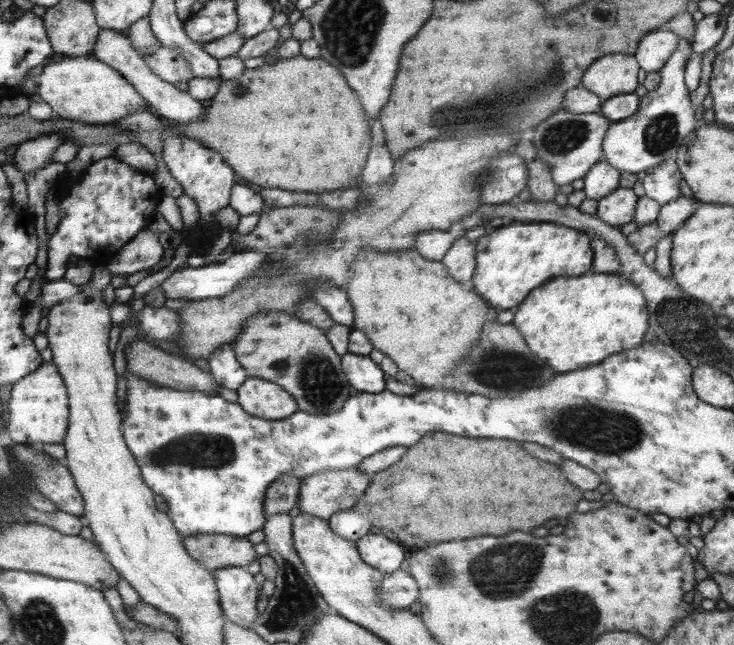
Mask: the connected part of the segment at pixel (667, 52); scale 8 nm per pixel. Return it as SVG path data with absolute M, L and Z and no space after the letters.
M654 29L642 37L633 55L641 61L642 70L646 70L646 74L657 73L677 49L678 43L680 37L670 30Z

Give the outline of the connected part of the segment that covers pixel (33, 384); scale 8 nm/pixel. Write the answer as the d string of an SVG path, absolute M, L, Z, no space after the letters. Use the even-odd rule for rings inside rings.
M44 362L33 374L14 383L10 392L8 434L14 443L41 447L64 442L69 428L69 390L56 364Z

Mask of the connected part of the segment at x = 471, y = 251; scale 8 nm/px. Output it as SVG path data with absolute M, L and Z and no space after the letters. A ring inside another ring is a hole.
M466 236L457 239L441 262L454 280L458 280L460 284L469 284L476 274L476 242L469 241Z

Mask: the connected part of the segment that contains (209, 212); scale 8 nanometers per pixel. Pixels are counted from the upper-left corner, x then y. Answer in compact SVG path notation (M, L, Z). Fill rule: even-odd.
M172 135L163 142L162 158L170 174L183 186L184 194L193 198L198 205L199 220L191 229L188 243L193 250L203 248L206 243L210 243L212 247L215 238L223 232L218 227L214 213L230 204L234 183L238 182L236 172L221 153L213 148L206 148L200 141L180 137L180 135Z

